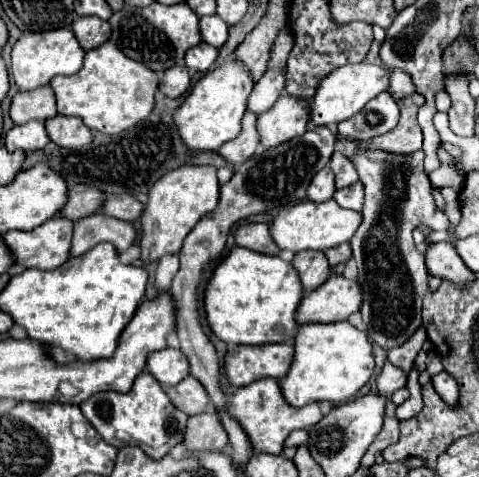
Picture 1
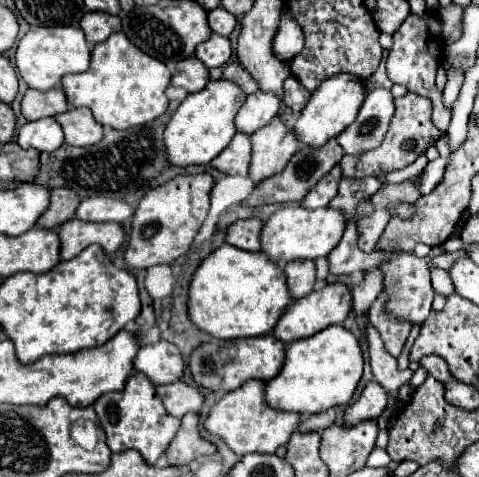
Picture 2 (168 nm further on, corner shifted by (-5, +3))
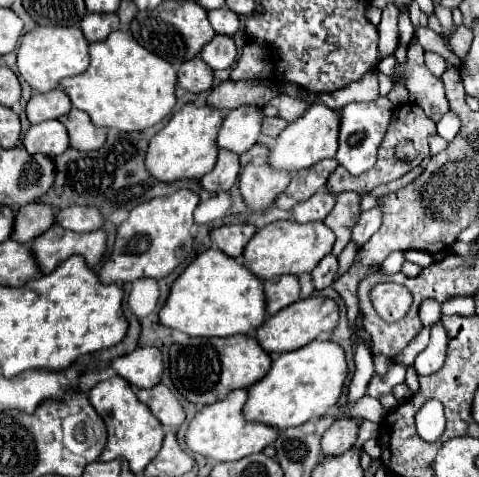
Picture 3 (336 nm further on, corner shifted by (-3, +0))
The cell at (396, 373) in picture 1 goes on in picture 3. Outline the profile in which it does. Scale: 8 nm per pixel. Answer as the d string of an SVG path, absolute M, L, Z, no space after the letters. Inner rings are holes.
M355 417L333 421L333 425L325 431L321 439L323 455L345 453L357 441L357 435L359 435L359 421Z

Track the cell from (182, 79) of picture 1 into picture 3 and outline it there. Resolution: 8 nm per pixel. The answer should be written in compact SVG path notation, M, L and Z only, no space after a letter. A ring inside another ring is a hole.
M199 57L185 61L179 69L177 87L189 93L205 93L213 87L213 71Z

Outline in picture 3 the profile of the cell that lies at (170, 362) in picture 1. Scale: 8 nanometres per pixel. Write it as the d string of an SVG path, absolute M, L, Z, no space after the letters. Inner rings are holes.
M139 347L129 355L113 359L111 367L133 387L151 389L161 383L163 355L157 347Z

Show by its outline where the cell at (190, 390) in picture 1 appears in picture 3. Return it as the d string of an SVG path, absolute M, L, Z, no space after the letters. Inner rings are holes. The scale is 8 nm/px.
M155 385L151 389L139 389L137 397L145 405L149 405L153 415L165 427L179 427L187 419L187 413L185 413L181 401L165 385Z

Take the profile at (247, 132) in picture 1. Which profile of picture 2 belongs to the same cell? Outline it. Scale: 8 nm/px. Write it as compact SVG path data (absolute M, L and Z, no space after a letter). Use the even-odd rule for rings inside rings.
M235 134L231 144L211 162L211 166L225 174L247 176L249 158L251 158L251 138L247 138L245 134Z

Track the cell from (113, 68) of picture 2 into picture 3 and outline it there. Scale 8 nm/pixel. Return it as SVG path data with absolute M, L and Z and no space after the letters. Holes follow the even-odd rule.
M113 31L107 41L89 45L91 65L85 73L61 81L71 103L89 113L93 125L121 131L143 131L163 121L175 107L175 69L143 49L129 31Z

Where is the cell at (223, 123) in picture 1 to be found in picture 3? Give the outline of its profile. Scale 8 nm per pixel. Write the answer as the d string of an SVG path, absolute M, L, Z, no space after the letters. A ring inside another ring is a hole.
M187 103L183 105L169 123L149 141L147 149L147 169L157 181L179 181L179 179L201 179L217 163L217 133L225 115L207 103Z

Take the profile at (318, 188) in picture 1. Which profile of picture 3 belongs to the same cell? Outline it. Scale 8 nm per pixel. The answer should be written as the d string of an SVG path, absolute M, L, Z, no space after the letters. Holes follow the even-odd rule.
M321 189L307 201L295 205L295 209L293 209L295 221L297 223L323 221L323 217L333 209L333 205L335 205L335 195L331 195L327 189Z

